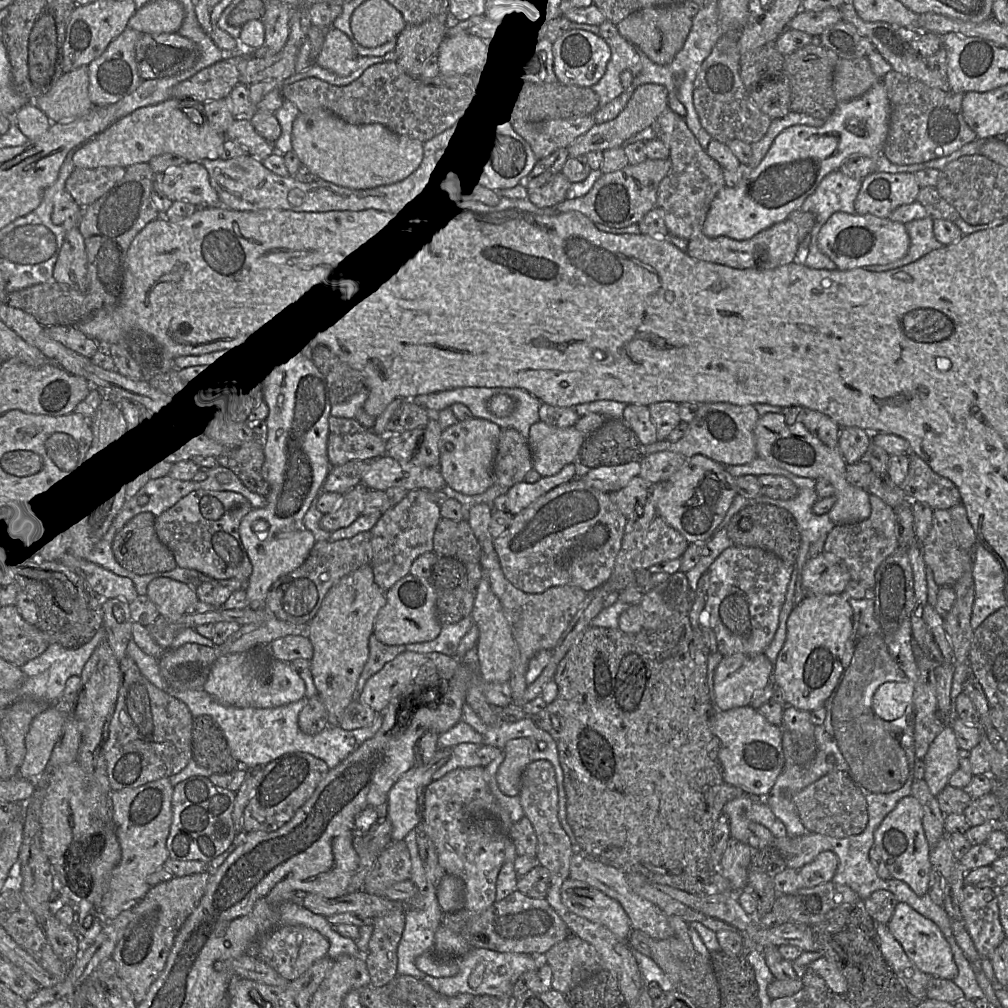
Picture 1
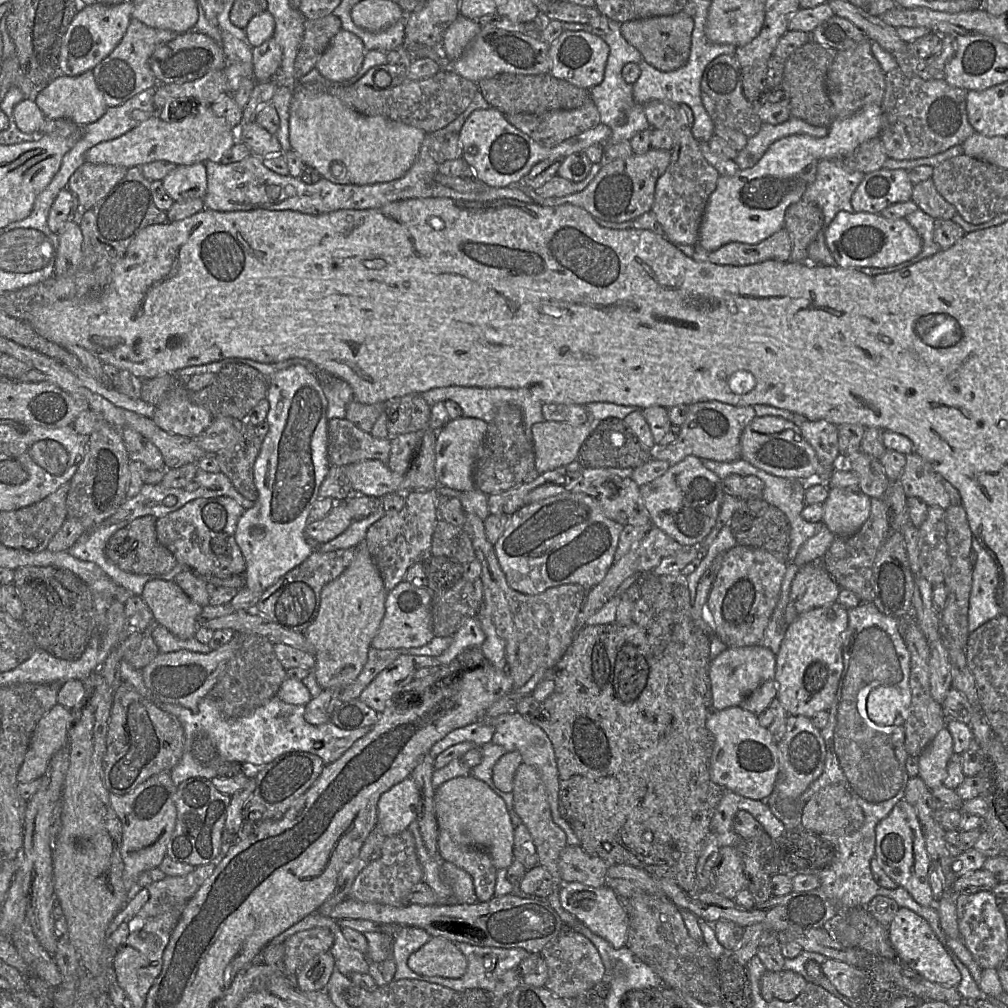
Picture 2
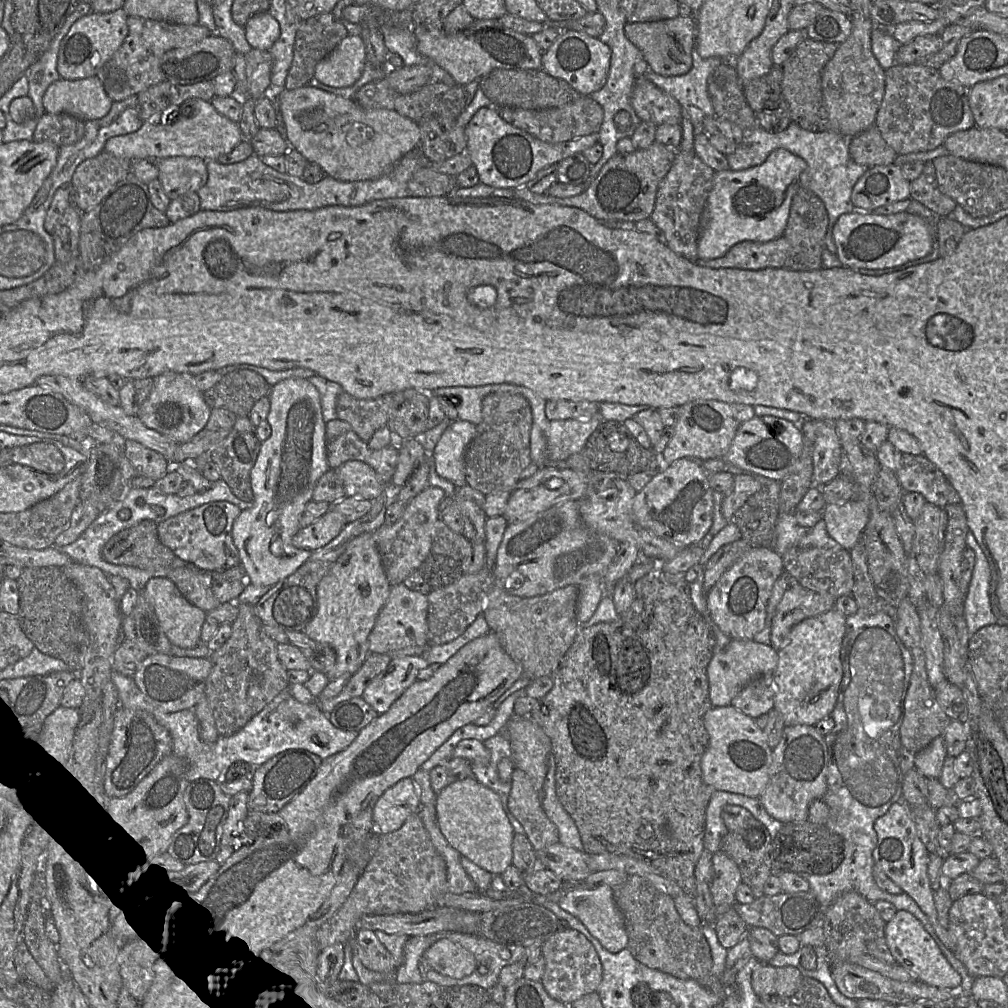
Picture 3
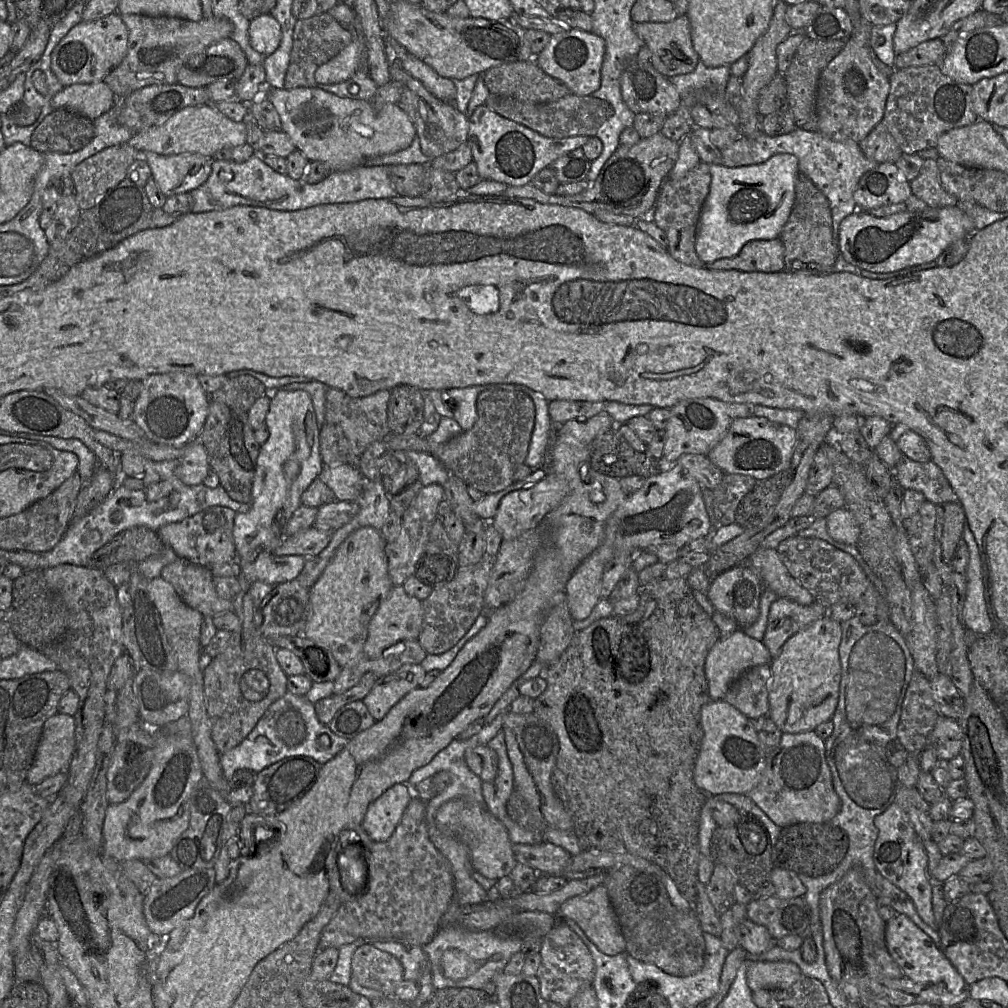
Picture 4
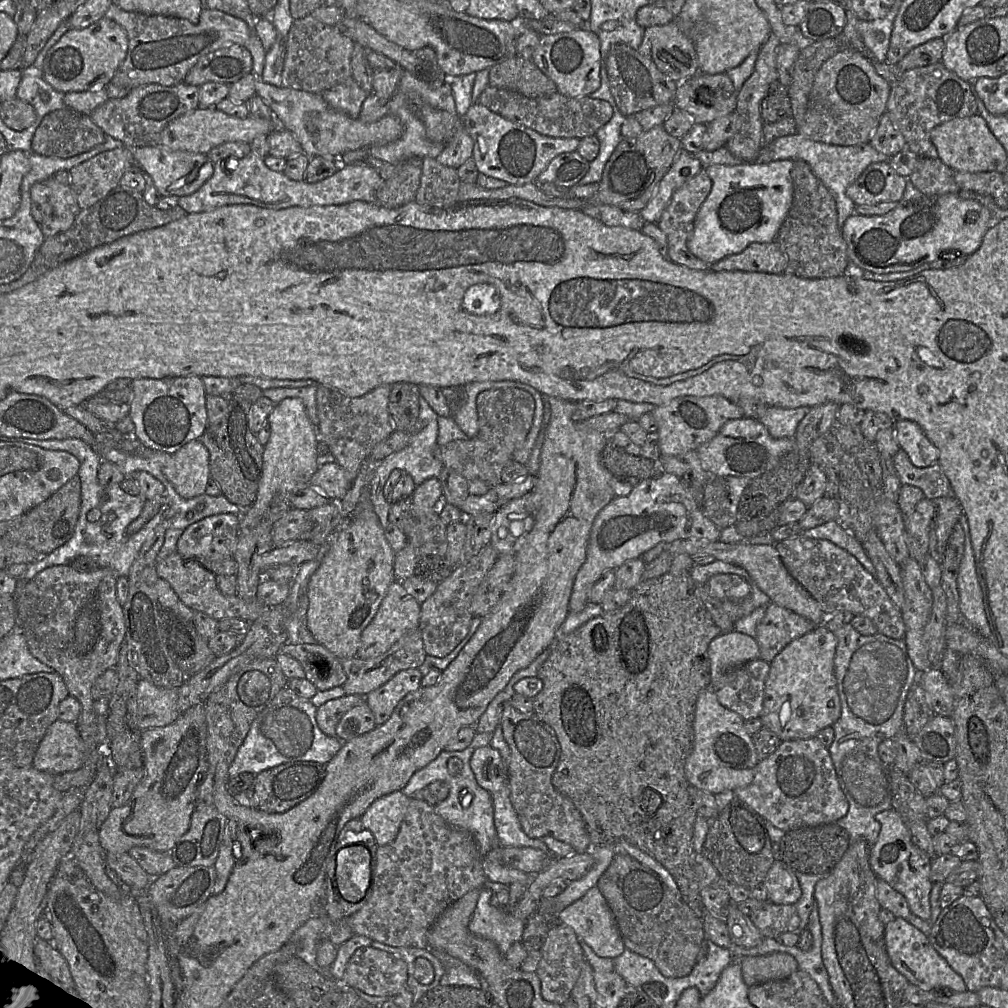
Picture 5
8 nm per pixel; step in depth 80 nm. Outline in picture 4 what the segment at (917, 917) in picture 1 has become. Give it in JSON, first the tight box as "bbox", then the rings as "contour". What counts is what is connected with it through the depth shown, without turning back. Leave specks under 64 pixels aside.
{"bbox":[886,913,966,994],"contour":[[[897,913],[886,922],[886,946],[890,956],[903,971],[905,977],[916,983],[942,985],[952,994],[966,989],[961,974],[954,968],[933,940],[906,915]]]}

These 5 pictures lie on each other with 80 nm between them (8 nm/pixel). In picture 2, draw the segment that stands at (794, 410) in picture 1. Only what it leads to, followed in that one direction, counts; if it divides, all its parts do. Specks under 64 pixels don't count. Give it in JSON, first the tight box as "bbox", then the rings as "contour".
{"bbox":[793,414,840,476],"contour":[[[794,414],[793,423],[800,429],[803,438],[812,446],[820,464],[829,471],[829,476],[840,464],[838,427],[826,420],[811,421]]]}

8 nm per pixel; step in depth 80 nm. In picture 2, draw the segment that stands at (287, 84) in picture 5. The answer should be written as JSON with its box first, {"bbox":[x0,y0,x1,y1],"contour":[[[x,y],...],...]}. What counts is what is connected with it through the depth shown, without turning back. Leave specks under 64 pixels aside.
{"bbox":[294,13,342,82],"contour":[[[333,13],[319,19],[306,19],[302,41],[294,62],[296,82],[315,68],[332,38],[342,30],[342,23]]]}

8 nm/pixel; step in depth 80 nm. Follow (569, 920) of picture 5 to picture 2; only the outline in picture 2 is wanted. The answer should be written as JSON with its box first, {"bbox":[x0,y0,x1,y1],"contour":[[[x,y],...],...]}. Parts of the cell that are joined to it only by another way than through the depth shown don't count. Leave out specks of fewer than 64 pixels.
{"bbox":[559,882,629,949],"contour":[[[580,882],[561,883],[559,900],[567,912],[585,924],[591,932],[605,939],[613,948],[620,949],[626,945],[629,916],[623,902],[610,887],[605,885],[595,888]]]}

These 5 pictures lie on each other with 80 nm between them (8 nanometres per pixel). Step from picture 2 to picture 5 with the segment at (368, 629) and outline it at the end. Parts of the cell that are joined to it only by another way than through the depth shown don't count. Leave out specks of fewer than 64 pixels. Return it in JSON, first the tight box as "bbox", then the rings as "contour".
{"bbox":[307,485,396,659],"contour":[[[369,485],[363,487],[350,522],[333,536],[319,568],[308,582],[307,627],[317,643],[323,645],[338,659],[355,658],[363,630],[375,616],[389,586],[396,581],[393,570],[395,552],[387,542],[384,530],[373,509]]]}

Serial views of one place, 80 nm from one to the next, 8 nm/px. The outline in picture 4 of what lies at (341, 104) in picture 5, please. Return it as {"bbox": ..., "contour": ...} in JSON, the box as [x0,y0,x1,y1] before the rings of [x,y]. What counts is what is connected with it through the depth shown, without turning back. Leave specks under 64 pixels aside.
{"bbox":[316,68,377,101],"contour":[[[360,68],[348,80],[338,84],[319,84],[316,87],[341,98],[371,101],[377,91],[377,84],[372,80],[368,69]]]}

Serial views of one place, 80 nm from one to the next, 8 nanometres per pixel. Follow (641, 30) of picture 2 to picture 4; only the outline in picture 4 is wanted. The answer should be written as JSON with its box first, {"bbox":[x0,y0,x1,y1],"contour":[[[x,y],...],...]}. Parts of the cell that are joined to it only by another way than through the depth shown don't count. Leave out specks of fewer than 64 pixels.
{"bbox":[633,15,699,78],"contour":[[[686,15],[671,22],[633,23],[633,30],[651,52],[653,67],[667,78],[693,72],[699,61]]]}

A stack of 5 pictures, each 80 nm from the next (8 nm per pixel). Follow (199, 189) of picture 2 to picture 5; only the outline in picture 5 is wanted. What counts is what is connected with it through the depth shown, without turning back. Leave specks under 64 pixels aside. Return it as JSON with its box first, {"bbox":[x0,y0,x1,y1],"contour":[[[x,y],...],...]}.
{"bbox":[132,144,214,197],"contour":[[[159,144],[142,145],[132,150],[134,162],[151,177],[162,197],[191,195],[199,190],[214,172],[214,163],[206,154],[172,150]]]}

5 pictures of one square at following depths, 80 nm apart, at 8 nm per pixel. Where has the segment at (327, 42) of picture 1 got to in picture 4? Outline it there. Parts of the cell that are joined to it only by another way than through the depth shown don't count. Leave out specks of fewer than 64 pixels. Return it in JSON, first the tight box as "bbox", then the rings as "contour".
{"bbox":[315,40,364,84],"contour":[[[353,40],[334,58],[318,67],[315,80],[319,84],[338,84],[348,80],[362,67],[364,67],[362,48],[356,40]]]}

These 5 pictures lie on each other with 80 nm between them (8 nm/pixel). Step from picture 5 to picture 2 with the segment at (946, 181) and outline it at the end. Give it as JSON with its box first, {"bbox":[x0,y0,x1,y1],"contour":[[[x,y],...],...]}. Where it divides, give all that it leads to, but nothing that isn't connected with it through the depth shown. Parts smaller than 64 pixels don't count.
{"bbox":[911,178,957,220],"contour":[[[932,178],[914,185],[911,200],[934,219],[949,220],[957,213],[957,209],[938,192]]]}

